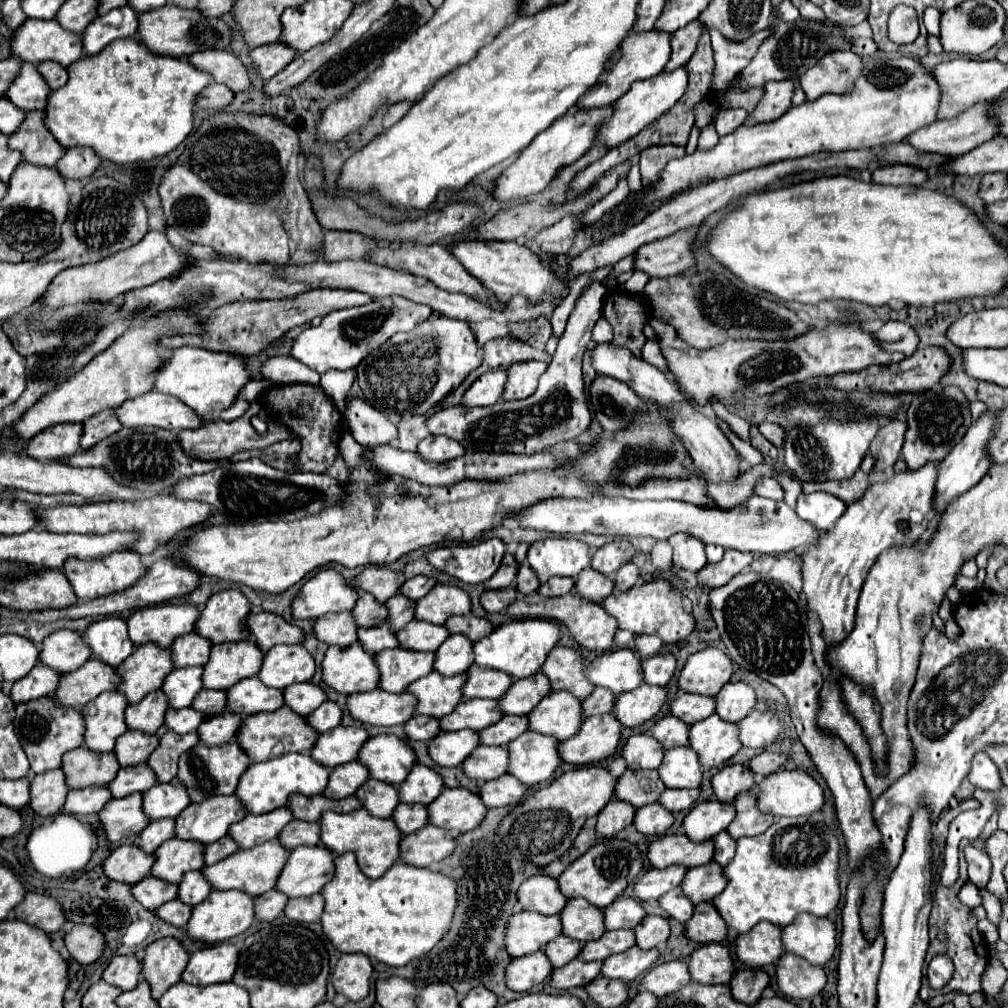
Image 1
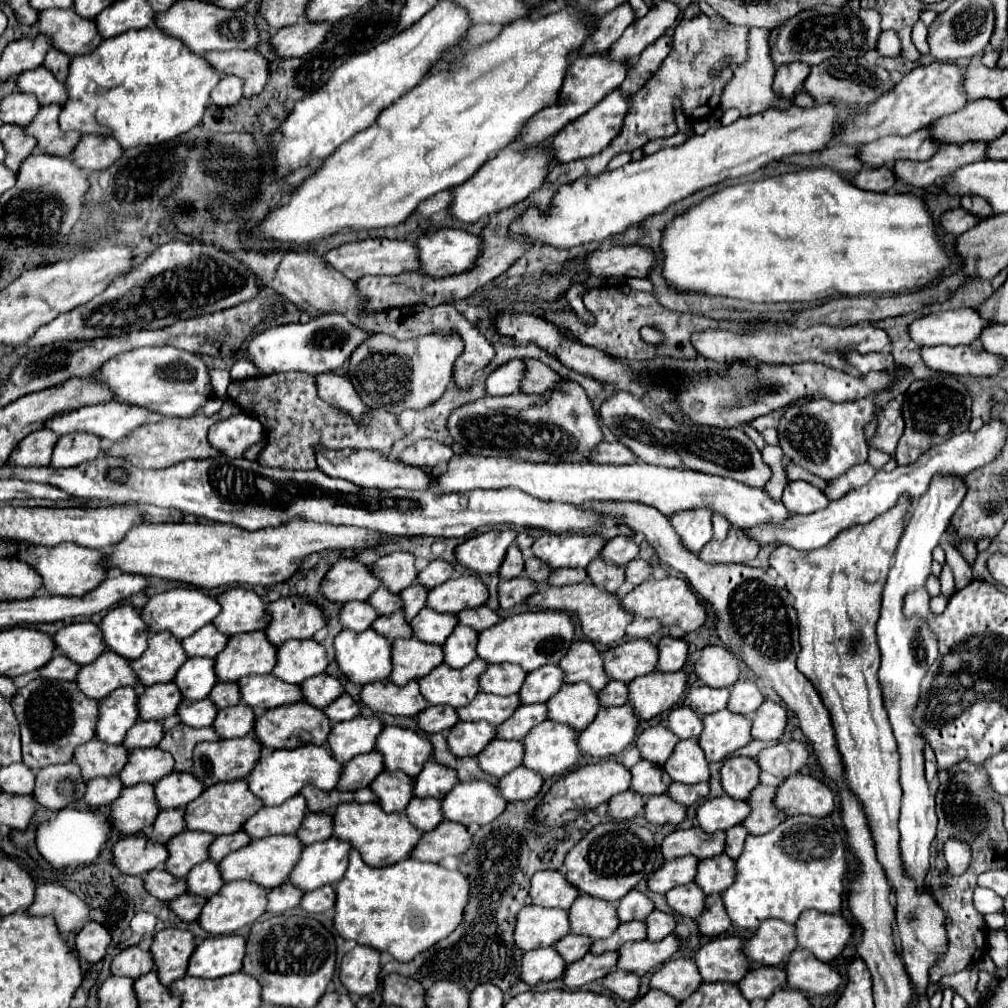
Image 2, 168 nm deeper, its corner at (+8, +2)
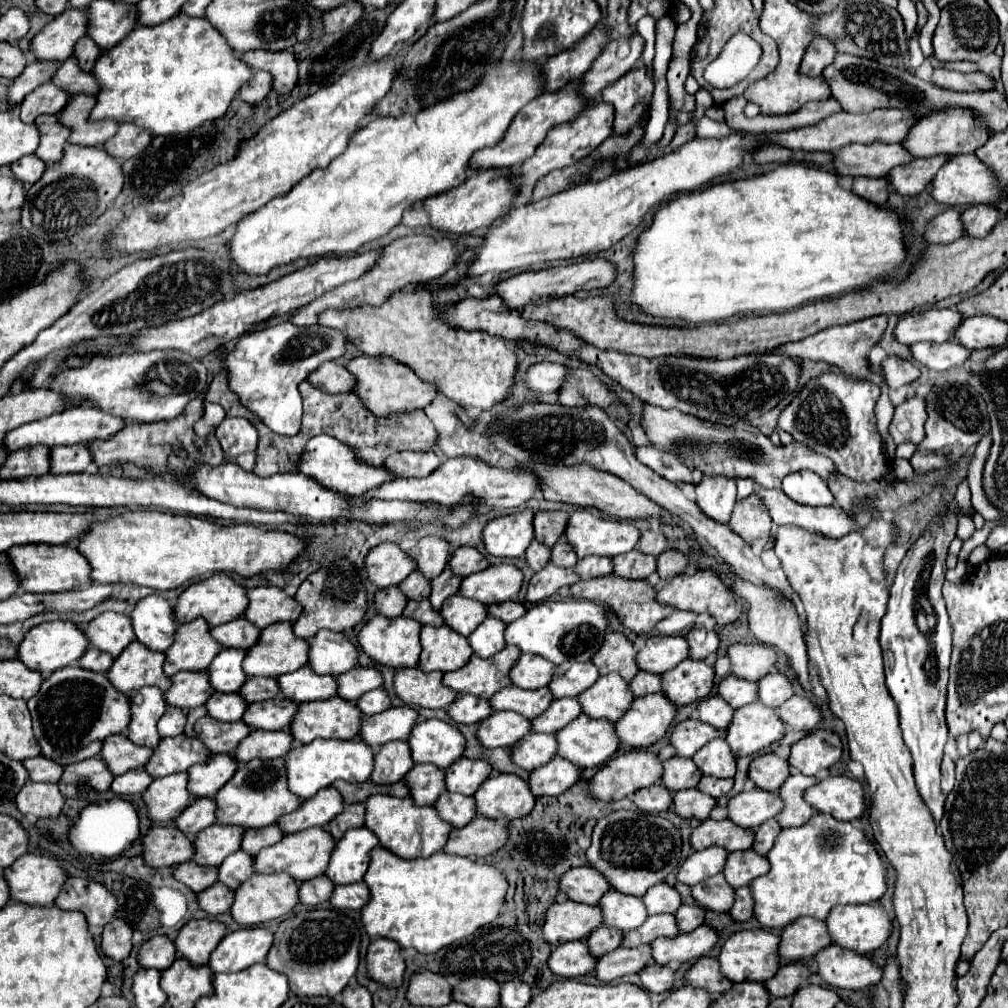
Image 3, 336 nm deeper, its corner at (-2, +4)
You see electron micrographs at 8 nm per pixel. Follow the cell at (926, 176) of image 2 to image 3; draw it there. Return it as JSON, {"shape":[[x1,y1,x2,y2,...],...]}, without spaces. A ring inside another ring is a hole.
{"shape":[[945,155,929,157,929,159,913,159,905,165,897,165,891,169,887,179,891,179,891,185,895,193,903,197,919,195,935,177,939,167,947,161]]}

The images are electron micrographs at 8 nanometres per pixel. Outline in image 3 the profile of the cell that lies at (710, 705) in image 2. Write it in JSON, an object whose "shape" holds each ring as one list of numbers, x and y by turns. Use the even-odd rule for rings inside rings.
{"shape":[[729,675,725,677,721,683,719,683,719,695,733,707,733,709,739,709,747,703,753,703,757,699,757,691,755,691,755,683,753,681,743,681,743,679,737,679,735,675]]}

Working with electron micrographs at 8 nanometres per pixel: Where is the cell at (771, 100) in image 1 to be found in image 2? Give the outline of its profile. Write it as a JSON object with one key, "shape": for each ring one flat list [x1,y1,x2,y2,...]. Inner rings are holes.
{"shape":[[791,63,791,65,781,65,775,73,773,81,773,91,779,97,791,97,805,81,809,75,809,65,805,63]]}

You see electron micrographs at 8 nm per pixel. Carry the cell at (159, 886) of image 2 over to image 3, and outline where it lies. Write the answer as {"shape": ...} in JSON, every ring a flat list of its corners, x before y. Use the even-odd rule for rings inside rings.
{"shape":[[187,861,187,863,177,865,173,875,177,881,191,887,195,893,217,883,217,867,203,867,203,865,197,865,195,861]]}

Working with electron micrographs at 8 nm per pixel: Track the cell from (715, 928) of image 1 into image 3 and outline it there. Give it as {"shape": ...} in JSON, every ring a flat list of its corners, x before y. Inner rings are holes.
{"shape":[[739,887,735,893,735,905,729,911,729,915,735,921,749,921,753,917,753,899,751,899,751,889,749,887]]}

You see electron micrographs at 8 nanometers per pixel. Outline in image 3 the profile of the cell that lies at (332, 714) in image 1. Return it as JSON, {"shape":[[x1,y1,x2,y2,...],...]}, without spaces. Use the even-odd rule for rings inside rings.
{"shape":[[373,689,365,695,361,695,357,699,357,707,365,713,365,715,375,715,375,713,381,713,385,709,391,707,391,699,387,695,385,689]]}

